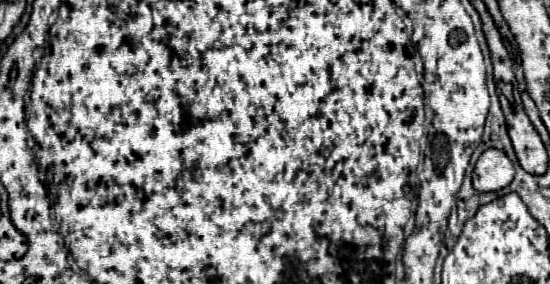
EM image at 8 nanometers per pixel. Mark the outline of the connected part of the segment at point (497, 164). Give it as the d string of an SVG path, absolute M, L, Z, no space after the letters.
M485 149L473 171L473 187L481 193L499 191L513 181L515 169L505 151Z

